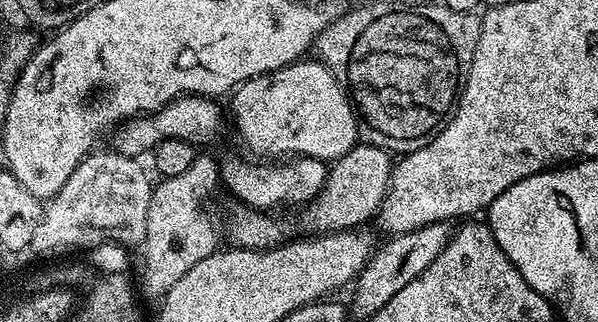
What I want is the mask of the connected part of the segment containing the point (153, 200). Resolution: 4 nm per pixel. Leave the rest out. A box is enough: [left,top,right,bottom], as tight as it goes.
[138,152,222,299]

